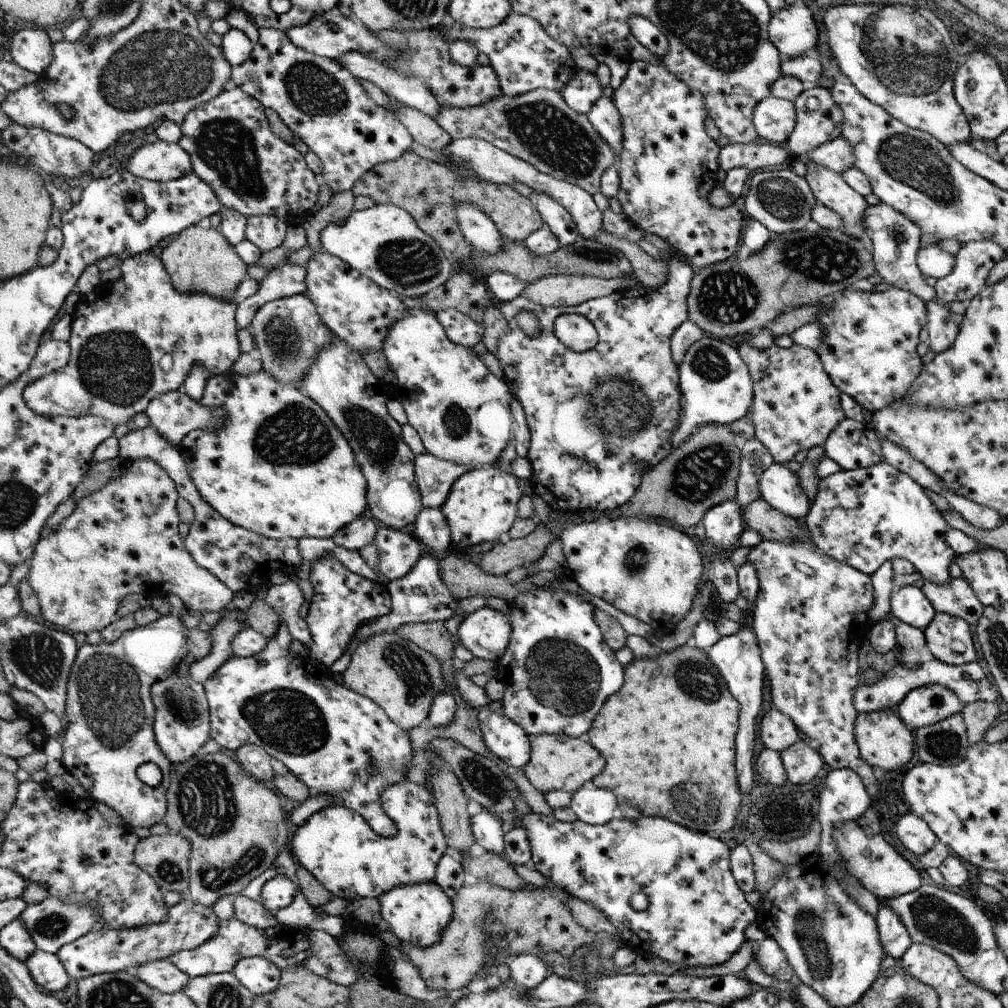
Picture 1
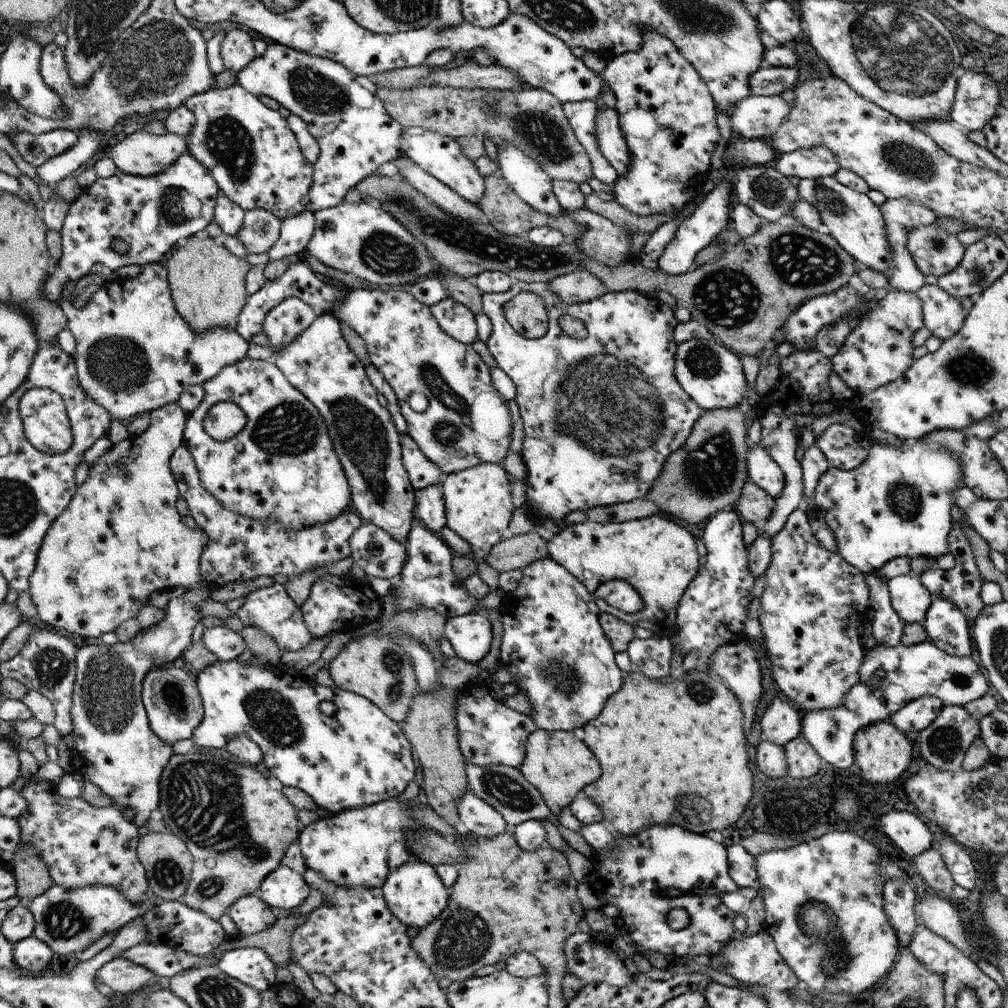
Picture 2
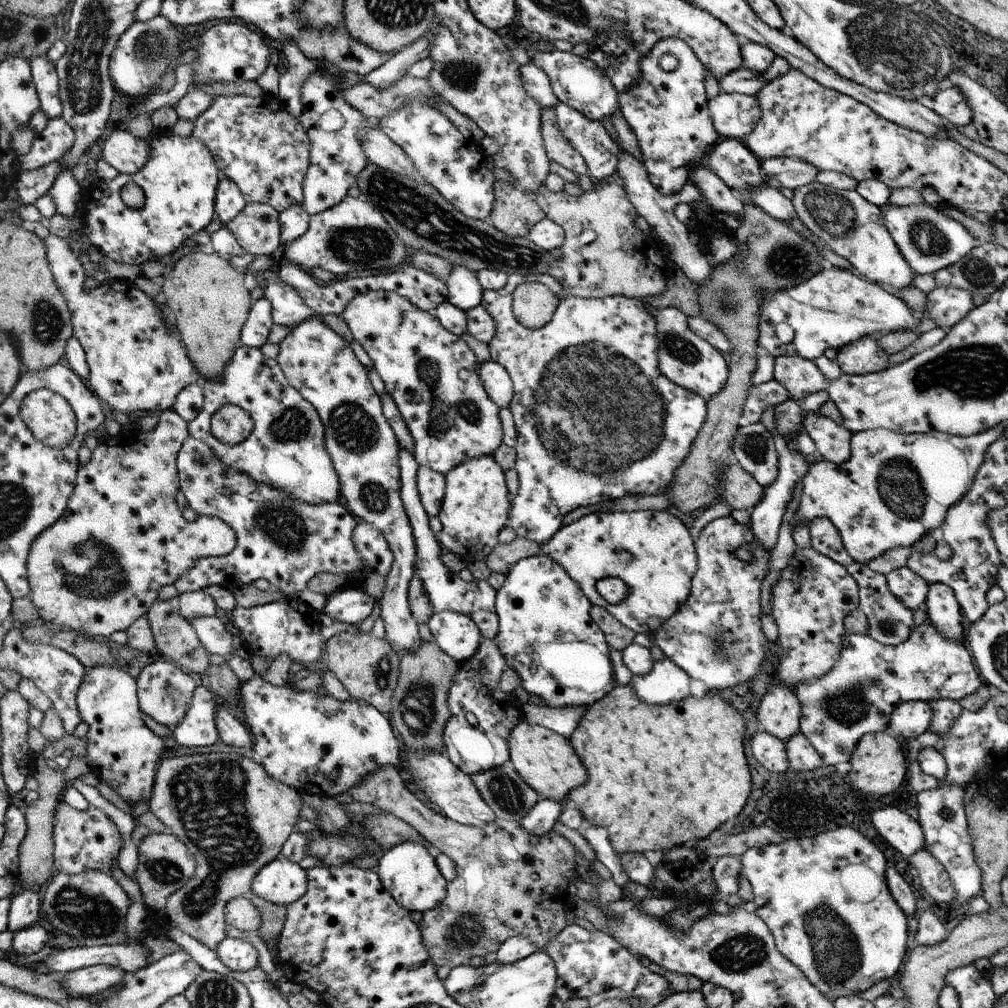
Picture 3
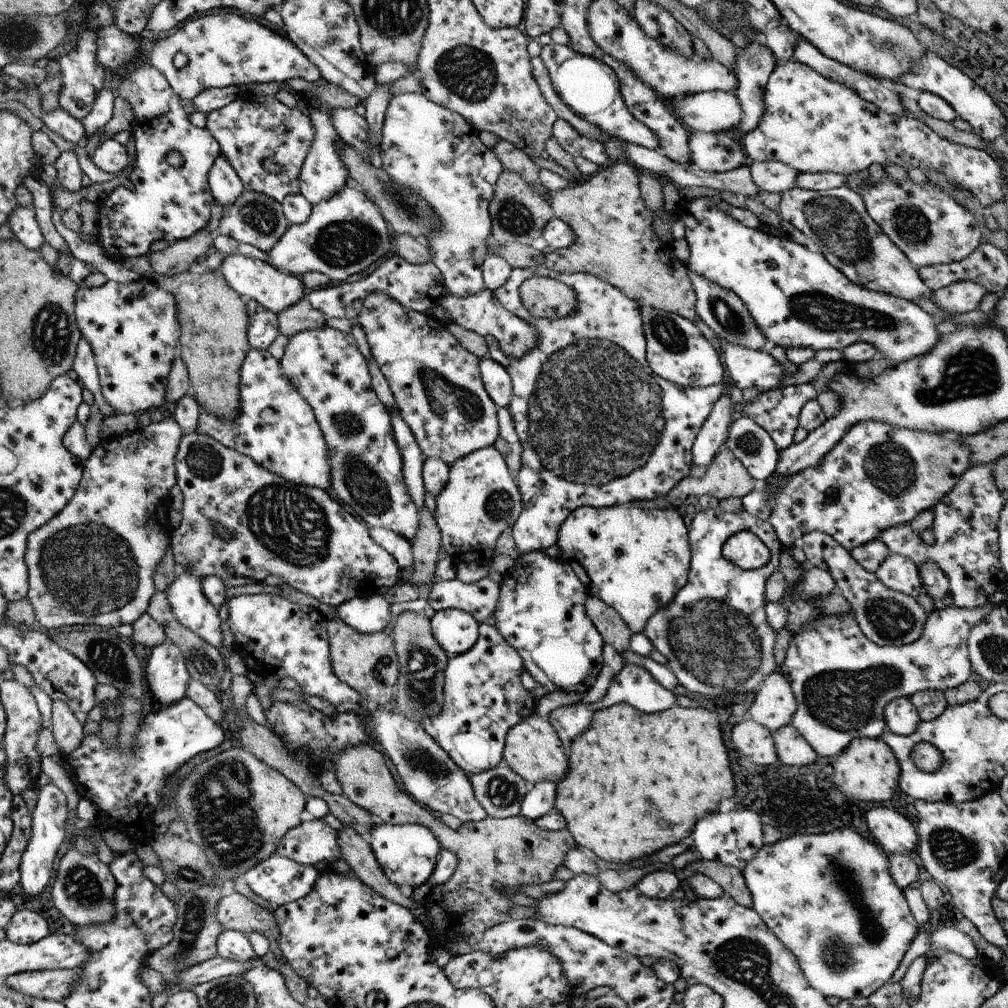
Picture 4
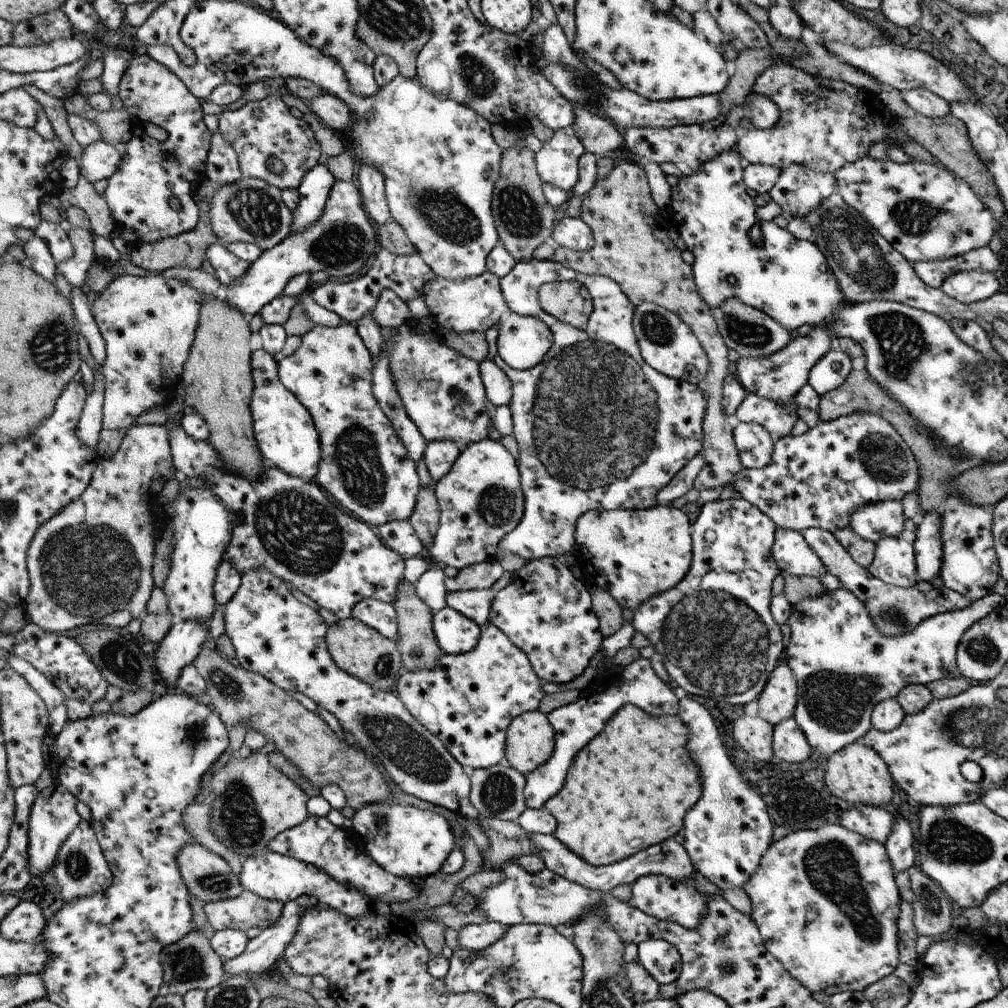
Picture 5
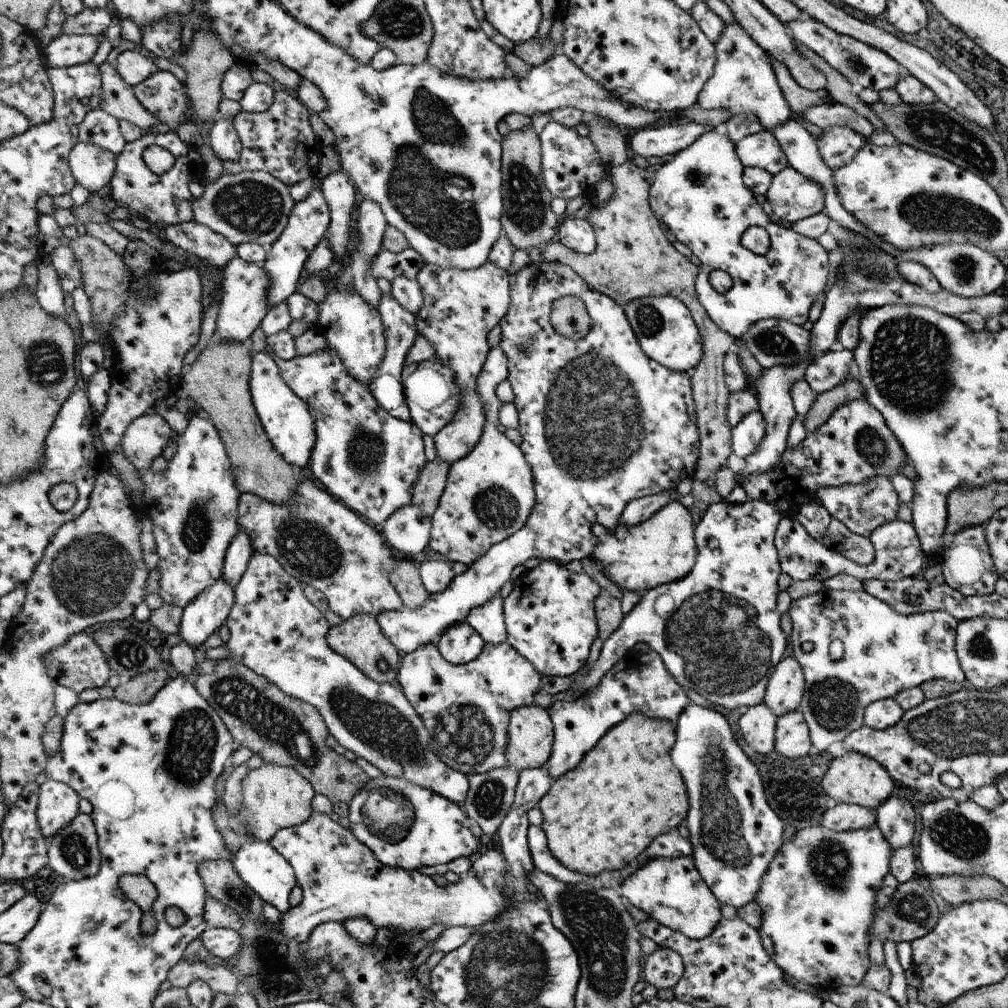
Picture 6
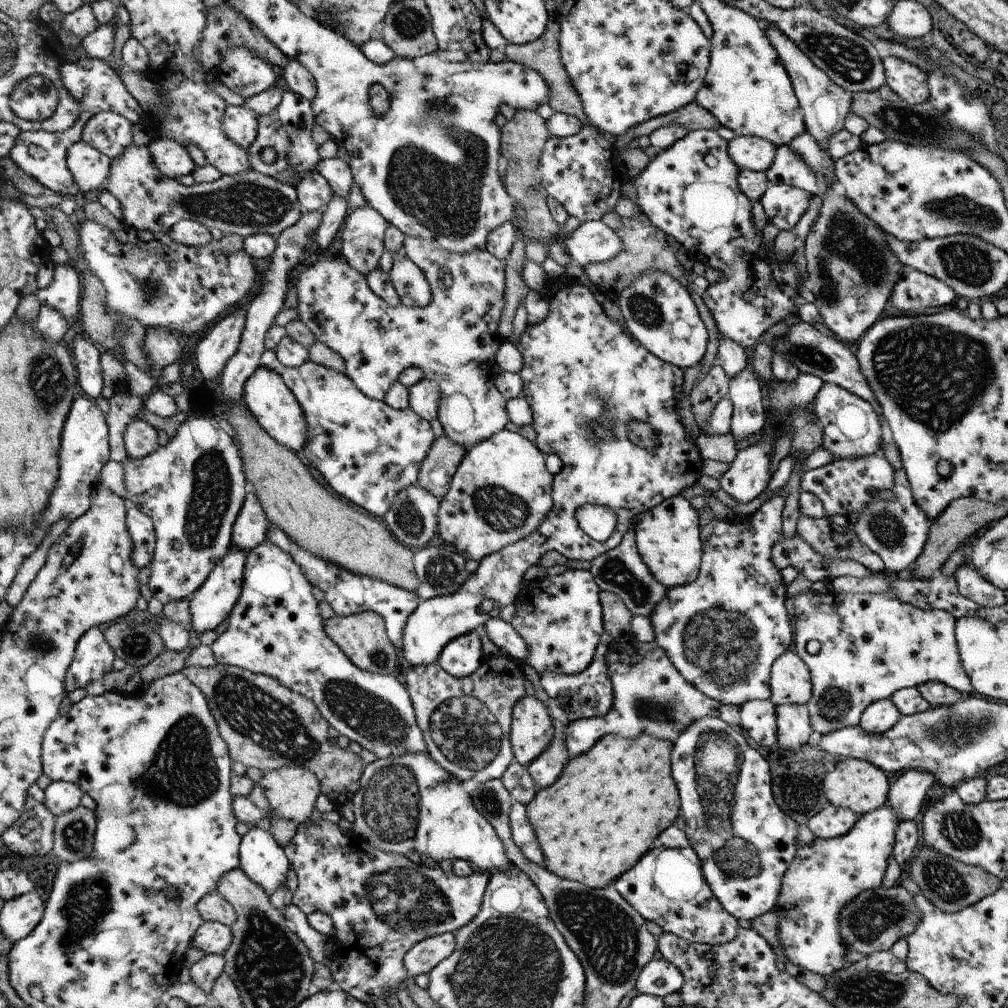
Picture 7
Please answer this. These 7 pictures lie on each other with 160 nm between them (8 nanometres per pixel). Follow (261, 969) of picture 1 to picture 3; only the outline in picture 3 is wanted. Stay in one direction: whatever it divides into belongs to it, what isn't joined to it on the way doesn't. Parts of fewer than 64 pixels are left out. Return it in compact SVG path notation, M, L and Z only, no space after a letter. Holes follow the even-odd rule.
M225 938L216 948L222 964L233 973L245 973L258 966L258 951L248 941Z

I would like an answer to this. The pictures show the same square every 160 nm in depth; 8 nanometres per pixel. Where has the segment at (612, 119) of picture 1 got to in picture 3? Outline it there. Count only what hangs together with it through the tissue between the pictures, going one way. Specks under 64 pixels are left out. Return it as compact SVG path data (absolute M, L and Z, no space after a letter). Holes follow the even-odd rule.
M618 138L614 142L619 148L616 176L624 184L625 191L628 193L634 208L637 210L637 214L647 220L649 226L657 233L657 240L662 240L671 250L668 261L673 261L682 268L684 274L694 284L694 288L701 287L701 282L704 282L704 279L709 277L710 271L712 270L712 263L707 255L702 254L699 246L691 244L688 239L689 232L687 226L678 221L674 213L674 208L676 208L677 204L681 202L692 203L700 198L700 192L696 190L696 183L690 181L688 184L685 184L683 190L677 195L666 196L660 194L658 189L650 182L644 163L621 147L618 143Z

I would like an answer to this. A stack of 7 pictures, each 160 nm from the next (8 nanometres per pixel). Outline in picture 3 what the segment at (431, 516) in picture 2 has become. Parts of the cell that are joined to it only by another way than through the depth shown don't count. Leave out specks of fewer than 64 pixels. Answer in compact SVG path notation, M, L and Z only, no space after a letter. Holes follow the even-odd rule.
M428 467L417 472L419 497L428 516L439 516L445 498L445 475Z

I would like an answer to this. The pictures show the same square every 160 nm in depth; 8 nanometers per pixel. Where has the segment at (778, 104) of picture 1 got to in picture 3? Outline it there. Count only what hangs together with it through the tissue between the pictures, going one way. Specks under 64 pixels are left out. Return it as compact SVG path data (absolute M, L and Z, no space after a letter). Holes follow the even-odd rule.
M721 92L708 104L714 126L724 139L745 138L760 122L762 111L757 96Z

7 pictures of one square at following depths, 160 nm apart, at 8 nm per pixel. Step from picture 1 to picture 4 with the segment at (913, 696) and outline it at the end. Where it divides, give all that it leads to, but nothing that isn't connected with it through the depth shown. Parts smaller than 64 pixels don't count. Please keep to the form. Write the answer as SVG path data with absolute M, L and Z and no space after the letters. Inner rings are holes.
M906 697L894 699L884 713L888 730L898 735L911 735L922 721L916 707Z

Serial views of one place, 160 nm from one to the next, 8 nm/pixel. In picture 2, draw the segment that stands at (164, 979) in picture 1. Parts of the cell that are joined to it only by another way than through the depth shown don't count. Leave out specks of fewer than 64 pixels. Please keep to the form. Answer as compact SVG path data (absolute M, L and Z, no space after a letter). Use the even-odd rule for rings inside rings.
M118 957L97 970L96 982L114 993L130 994L156 985L160 978L155 972L132 962L129 958Z

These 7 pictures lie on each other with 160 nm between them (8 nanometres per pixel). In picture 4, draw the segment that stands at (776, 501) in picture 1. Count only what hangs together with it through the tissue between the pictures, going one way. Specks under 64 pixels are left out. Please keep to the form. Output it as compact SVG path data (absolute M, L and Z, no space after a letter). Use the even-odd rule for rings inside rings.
M736 416L724 446L742 461L757 483L772 478L781 452L770 433L752 417Z

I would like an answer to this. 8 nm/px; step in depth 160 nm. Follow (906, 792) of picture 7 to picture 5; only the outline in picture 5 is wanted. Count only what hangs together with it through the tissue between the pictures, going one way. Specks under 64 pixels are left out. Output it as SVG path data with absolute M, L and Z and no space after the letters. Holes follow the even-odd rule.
M895 814L897 821L893 826L893 833L885 842L885 849L889 860L893 865L893 872L902 873L916 864L916 852L914 851L914 836L909 821L902 815Z

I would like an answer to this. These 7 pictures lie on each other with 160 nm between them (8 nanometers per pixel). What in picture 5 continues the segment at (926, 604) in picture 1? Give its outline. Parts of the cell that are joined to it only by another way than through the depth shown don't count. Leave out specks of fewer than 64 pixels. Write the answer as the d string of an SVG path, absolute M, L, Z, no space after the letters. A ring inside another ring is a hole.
M905 535L875 543L875 557L867 569L886 584L908 588L916 586L920 580L917 578L916 546L912 544L912 537Z

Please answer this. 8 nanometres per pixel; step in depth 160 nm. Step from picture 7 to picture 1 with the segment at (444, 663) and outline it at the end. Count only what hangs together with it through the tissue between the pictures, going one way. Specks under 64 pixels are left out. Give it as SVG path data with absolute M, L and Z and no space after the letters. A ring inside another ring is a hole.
M485 604L467 615L458 628L459 642L475 657L495 662L507 651L512 632L510 616Z

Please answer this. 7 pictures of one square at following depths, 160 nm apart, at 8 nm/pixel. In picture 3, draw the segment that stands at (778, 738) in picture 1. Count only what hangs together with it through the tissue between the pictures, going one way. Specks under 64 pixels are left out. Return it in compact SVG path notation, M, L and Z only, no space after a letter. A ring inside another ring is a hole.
M774 679L760 704L758 720L764 731L786 742L800 732L801 701L793 689Z

